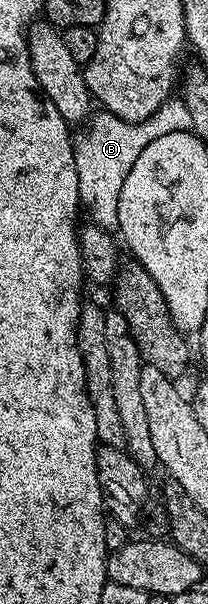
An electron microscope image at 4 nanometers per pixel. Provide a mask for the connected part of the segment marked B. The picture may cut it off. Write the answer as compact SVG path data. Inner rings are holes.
M170 97L154 114L145 122L125 122L119 116L108 112L94 113L88 119L85 131L76 135L73 151L75 152L75 172L79 172L79 196L84 213L89 213L88 221L94 226L113 232L119 224L119 192L123 192L123 180L127 180L127 172L135 164L139 152L151 144L151 140L159 140L159 136L167 136L167 132L187 132L192 130L191 112L187 112L187 104L183 104L180 97Z

